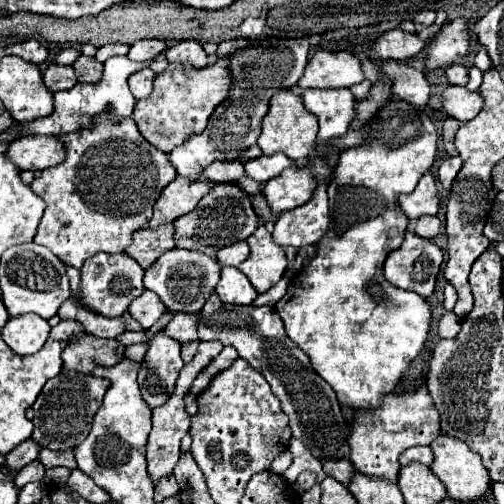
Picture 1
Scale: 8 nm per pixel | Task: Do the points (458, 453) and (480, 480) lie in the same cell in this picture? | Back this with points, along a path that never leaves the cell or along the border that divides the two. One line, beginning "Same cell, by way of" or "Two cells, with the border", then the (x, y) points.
Same cell, by way of (464, 470)

